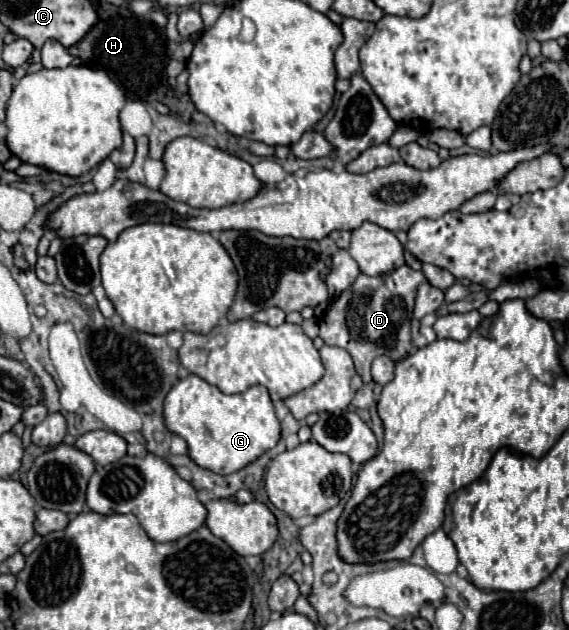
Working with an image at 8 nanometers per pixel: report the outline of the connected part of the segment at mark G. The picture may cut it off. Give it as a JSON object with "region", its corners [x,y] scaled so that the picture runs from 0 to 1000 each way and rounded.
{"region":[[[332,594],[315,603],[288,633],[286,665],[293,679],[332,708],[336,730],[378,752],[406,752],[452,730],[490,702],[494,683],[469,616],[441,613],[424,625],[392,625],[381,613]]]}

